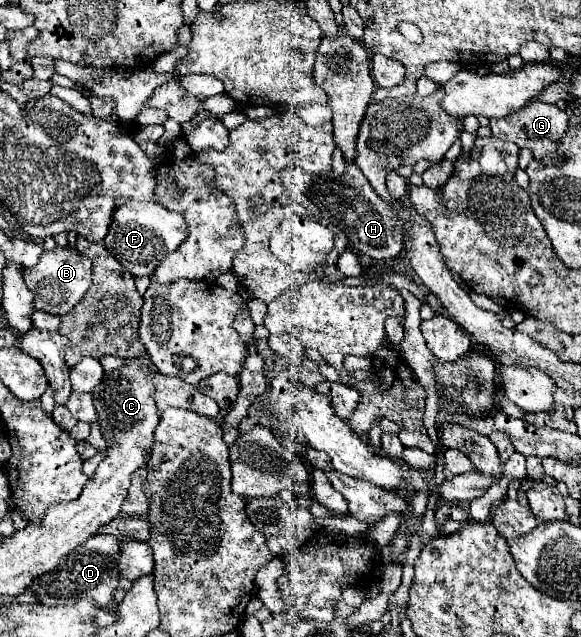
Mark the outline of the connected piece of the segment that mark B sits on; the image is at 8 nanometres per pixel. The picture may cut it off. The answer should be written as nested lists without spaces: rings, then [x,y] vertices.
[[[55,247],[53,251],[41,253],[41,259],[33,269],[23,269],[23,279],[35,295],[35,309],[51,315],[65,315],[79,303],[81,295],[91,287],[91,261],[75,253],[71,247]]]

